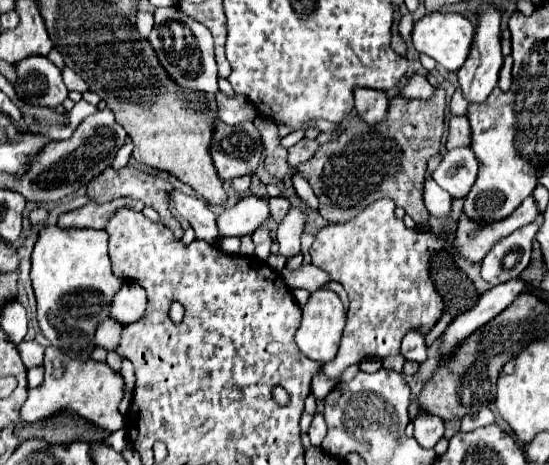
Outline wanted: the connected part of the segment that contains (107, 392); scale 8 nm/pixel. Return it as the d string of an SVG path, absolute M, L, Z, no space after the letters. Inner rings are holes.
M46 347L44 355L44 367L46 375L40 387L30 389L26 403L20 409L22 421L44 421L58 411L70 411L90 423L94 423L98 429L104 431L118 431L124 429L124 415L118 411L118 403L122 399L122 377L114 373L106 363L98 361L76 361L68 355L60 353L56 347Z

